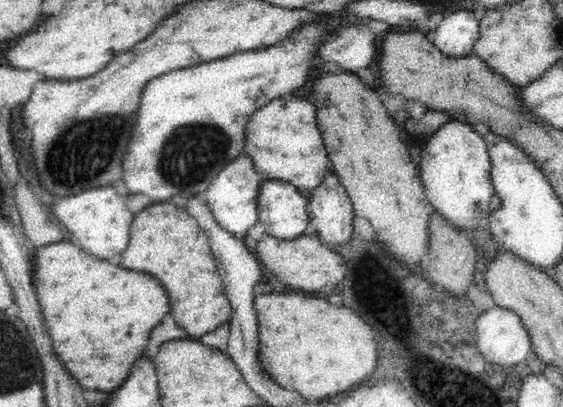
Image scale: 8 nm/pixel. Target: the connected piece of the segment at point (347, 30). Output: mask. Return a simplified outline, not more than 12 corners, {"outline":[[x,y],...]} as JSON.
{"outline":[[347,23],[317,49],[321,61],[357,73],[377,57],[367,25]]}

